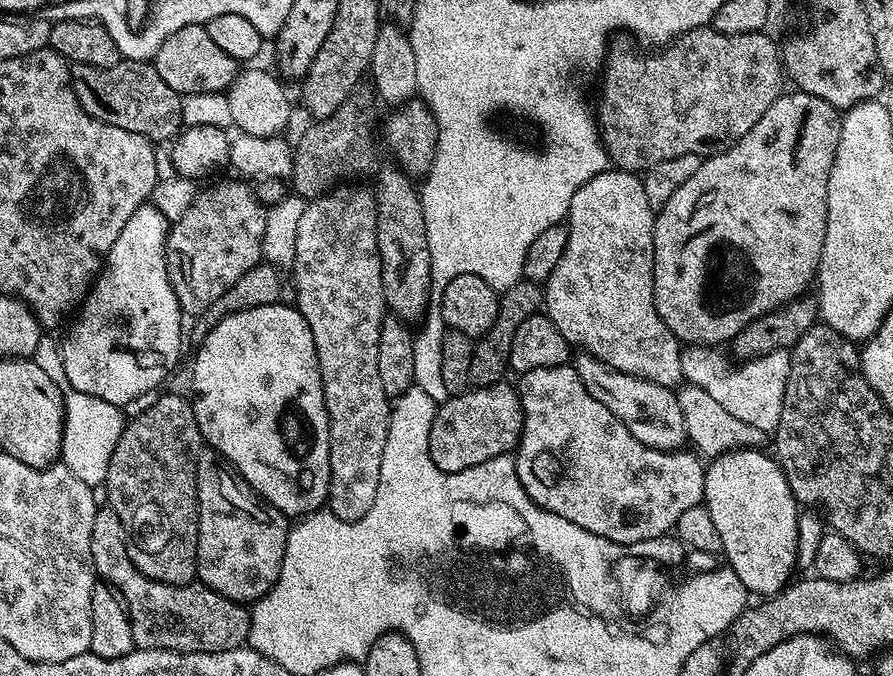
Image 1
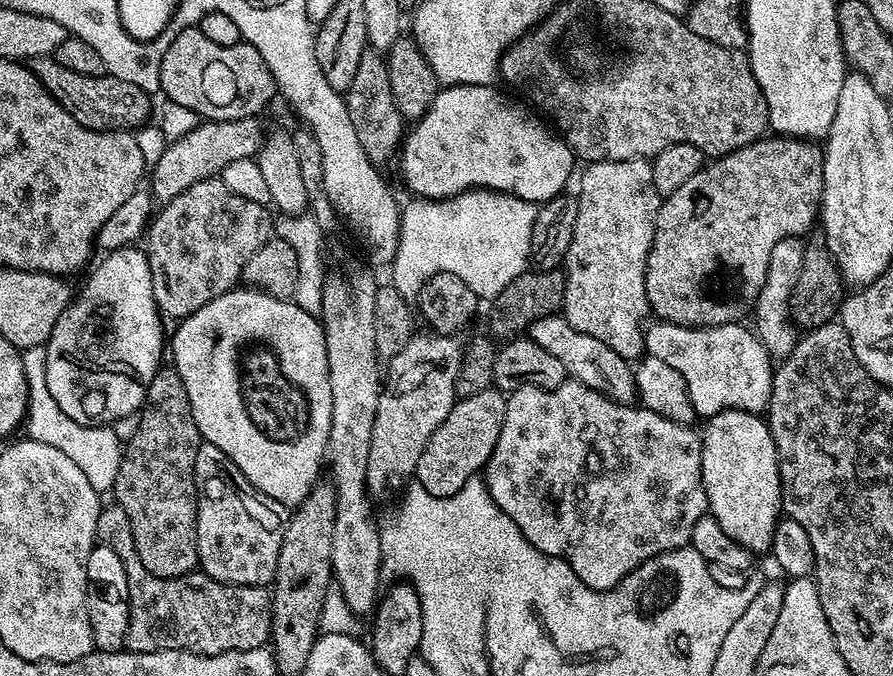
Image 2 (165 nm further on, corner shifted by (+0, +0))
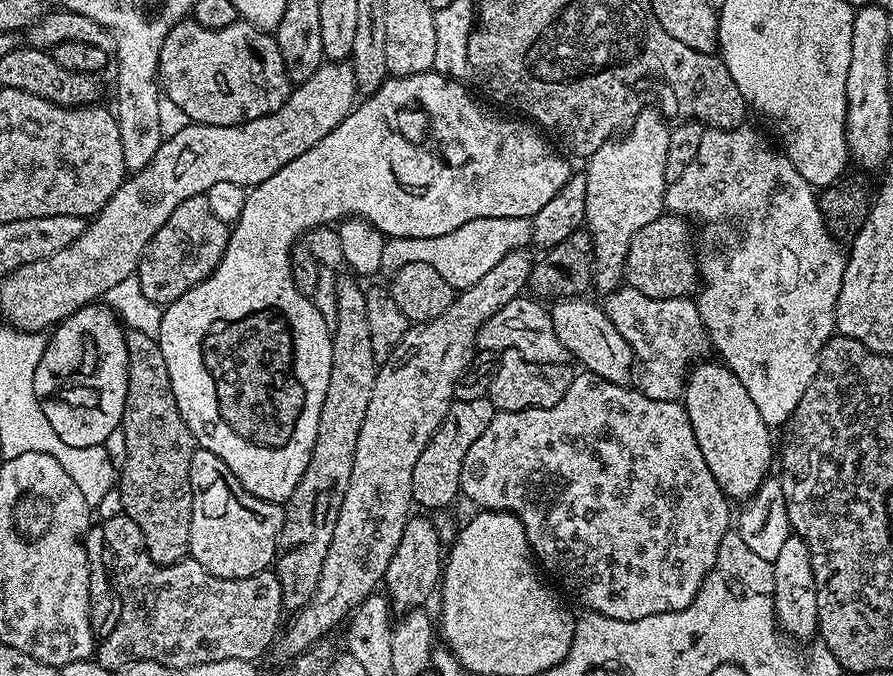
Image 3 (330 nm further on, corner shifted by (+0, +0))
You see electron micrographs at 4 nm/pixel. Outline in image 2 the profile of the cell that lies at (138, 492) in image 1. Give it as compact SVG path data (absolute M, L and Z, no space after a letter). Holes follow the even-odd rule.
M161 367L146 389L144 409L138 416L138 431L134 434L134 438L130 438L123 445L115 489L116 503L122 506L122 510L126 510L126 518L130 518L130 530L134 534L134 546L138 550L138 558L142 558L142 566L146 566L150 574L163 580L186 576L198 568L196 558L198 493L194 462L198 458L201 443L200 431L192 417L190 398L186 394L186 386L182 386L182 378L175 367Z

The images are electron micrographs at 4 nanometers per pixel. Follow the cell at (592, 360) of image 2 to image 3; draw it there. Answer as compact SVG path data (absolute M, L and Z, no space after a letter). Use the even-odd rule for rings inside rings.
M521 294L514 297L506 306L502 306L478 330L476 347L482 352L502 353L513 348L522 354L530 362L542 362L543 364L568 364L570 357L566 346L558 338L554 330L551 311L543 308L541 301L536 298L529 298Z

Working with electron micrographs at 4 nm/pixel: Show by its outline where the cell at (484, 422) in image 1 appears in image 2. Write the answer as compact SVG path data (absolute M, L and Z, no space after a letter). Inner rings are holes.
M495 386L473 396L457 399L450 414L446 414L442 426L430 434L426 450L422 450L422 458L418 458L414 473L415 483L438 498L458 494L458 490L462 490L462 486L466 486L466 482L487 464L494 446L498 446L498 434L502 434L505 418L506 396Z

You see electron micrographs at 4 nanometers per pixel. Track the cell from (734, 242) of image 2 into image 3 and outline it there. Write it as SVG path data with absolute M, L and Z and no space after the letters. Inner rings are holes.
M662 214L642 226L642 230L634 234L626 254L624 280L627 287L642 290L646 298L691 297L698 288L698 255L692 249L692 232L688 227L689 221L675 214Z

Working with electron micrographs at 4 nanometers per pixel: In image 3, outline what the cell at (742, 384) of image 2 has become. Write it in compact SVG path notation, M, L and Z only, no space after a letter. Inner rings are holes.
M621 286L607 293L602 307L614 322L614 330L626 338L638 365L639 391L655 400L679 401L684 394L690 366L703 361L710 352L708 331L692 298L646 298L642 290Z

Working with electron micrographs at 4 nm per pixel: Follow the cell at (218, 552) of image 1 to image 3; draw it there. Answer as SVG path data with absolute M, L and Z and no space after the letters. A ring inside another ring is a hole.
M197 447L194 458L190 458L190 482L192 483L192 517L190 518L190 546L188 556L198 561L210 574L218 578L250 578L273 567L279 534L283 528L284 508L281 505L250 494L234 478L230 466L210 454L210 450Z

